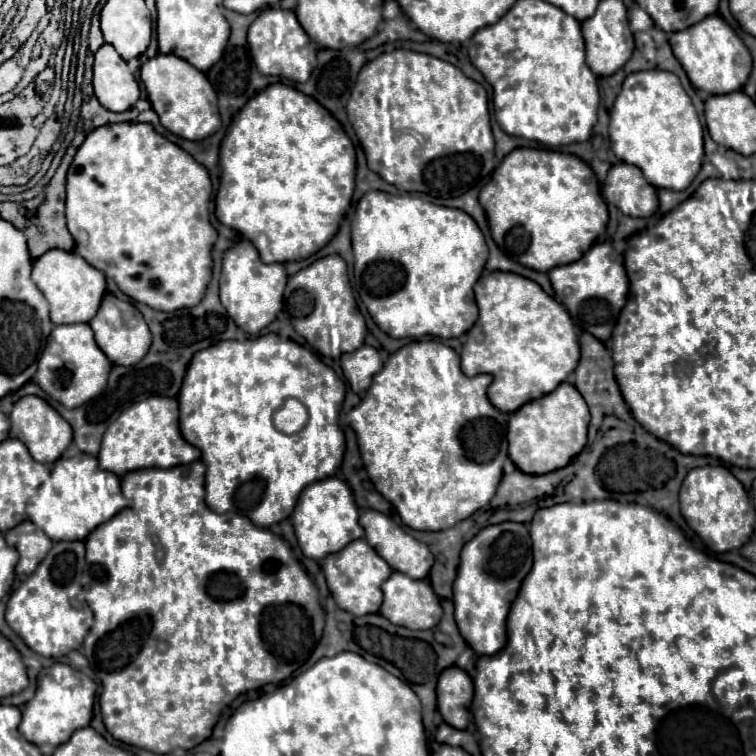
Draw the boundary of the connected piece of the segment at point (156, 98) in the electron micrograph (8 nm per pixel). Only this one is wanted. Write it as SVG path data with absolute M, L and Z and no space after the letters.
M159 53L153 59L147 59L141 65L141 81L145 83L149 101L155 113L159 115L163 127L169 129L171 133L183 139L199 141L213 135L221 127L217 111L217 95L211 83L199 69L195 69L191 63L183 61L181 57Z

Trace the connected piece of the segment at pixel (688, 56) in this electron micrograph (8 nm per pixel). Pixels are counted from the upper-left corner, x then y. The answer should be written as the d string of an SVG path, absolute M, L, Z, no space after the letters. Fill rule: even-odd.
M717 13L705 17L703 21L687 27L683 31L673 33L669 37L669 43L671 43L673 55L683 65L691 83L697 89L709 91L713 95L739 91L745 85L747 77L751 75L753 61L751 61L749 49L743 45L743 41L735 33L735 29Z

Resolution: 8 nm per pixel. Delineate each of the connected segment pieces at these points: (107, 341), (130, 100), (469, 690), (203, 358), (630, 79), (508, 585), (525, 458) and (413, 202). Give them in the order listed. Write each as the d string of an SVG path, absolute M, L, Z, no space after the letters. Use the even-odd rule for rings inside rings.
M105 293L101 307L97 315L89 321L89 325L95 333L97 345L103 349L103 353L107 353L109 361L115 365L135 365L145 357L147 349L151 347L151 333L143 315L129 301L121 301L111 293Z
M101 45L93 65L95 97L109 111L127 111L139 99L139 85L127 63L111 45Z
M447 667L439 675L437 683L437 705L443 719L457 727L465 729L469 723L469 707L473 699L473 681L459 667Z
M277 333L245 341L219 341L201 349L191 359L179 393L179 427L185 441L203 453L201 459L207 467L205 501L209 509L215 513L233 511L245 515L259 527L269 527L289 517L299 493L311 481L335 475L335 469L343 461L345 435L337 423L343 397L345 383L331 367L327 367L311 349L297 345L291 339L283 339ZM285 399L297 399L309 411L307 425L293 435L285 435L273 425L273 413L285 403Z
M661 69L629 73L611 107L611 149L617 159L637 165L659 189L683 191L703 163L703 127L679 77Z
M505 521L489 525L461 549L461 563L453 583L455 621L463 639L477 655L495 655L505 647L507 613L531 565L531 539L529 529L523 523Z
M563 383L559 389L539 397L539 401L529 401L509 417L509 457L511 461L529 475L543 475L565 467L575 455L581 453L587 441L589 409L585 413L585 401L581 393L571 385Z
M369 191L357 203L351 225L355 253L355 289L375 323L395 339L403 337L459 337L477 321L477 305L473 285L479 279L489 257L485 237L473 217L461 209L433 205L422 193L391 195L385 191Z

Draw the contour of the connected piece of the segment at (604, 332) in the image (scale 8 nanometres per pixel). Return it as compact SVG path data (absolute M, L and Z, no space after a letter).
M595 243L579 261L551 269L549 279L555 289L555 299L567 307L573 323L595 335L599 341L607 341L625 305L629 289L623 255L617 253L611 243Z

